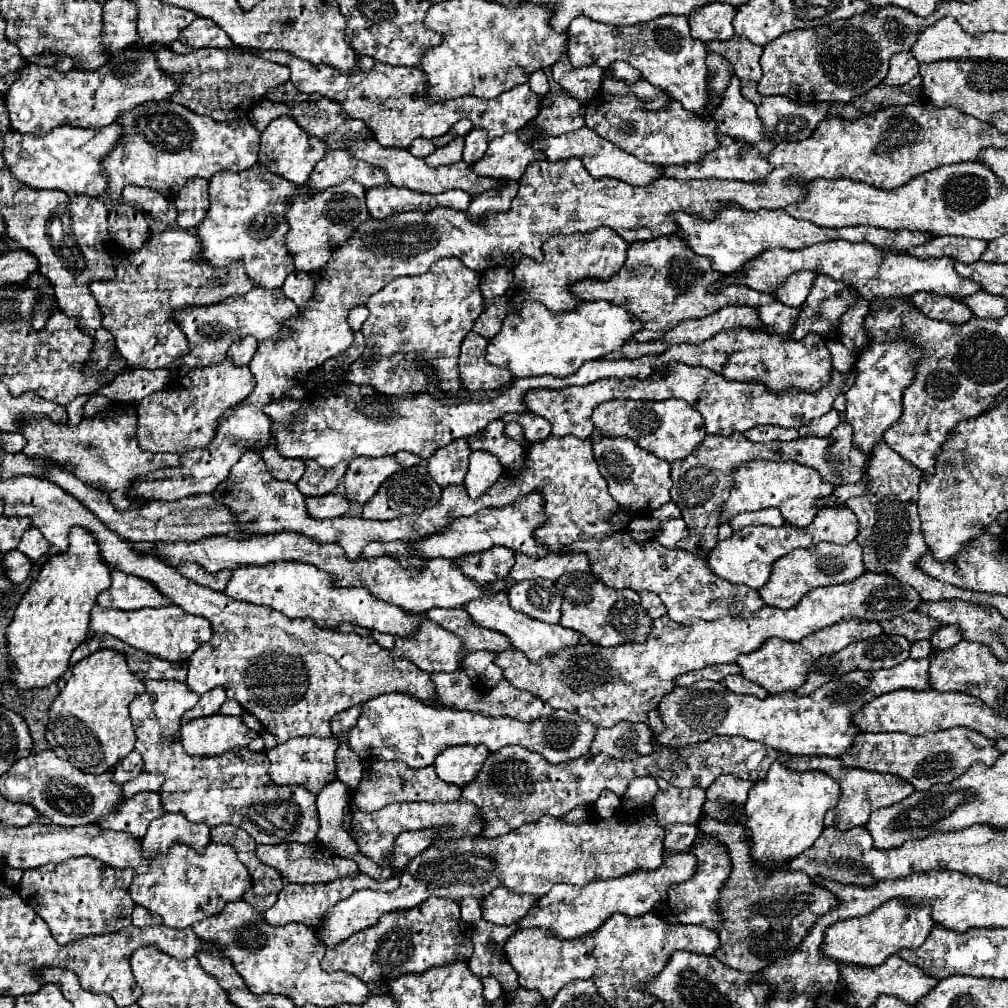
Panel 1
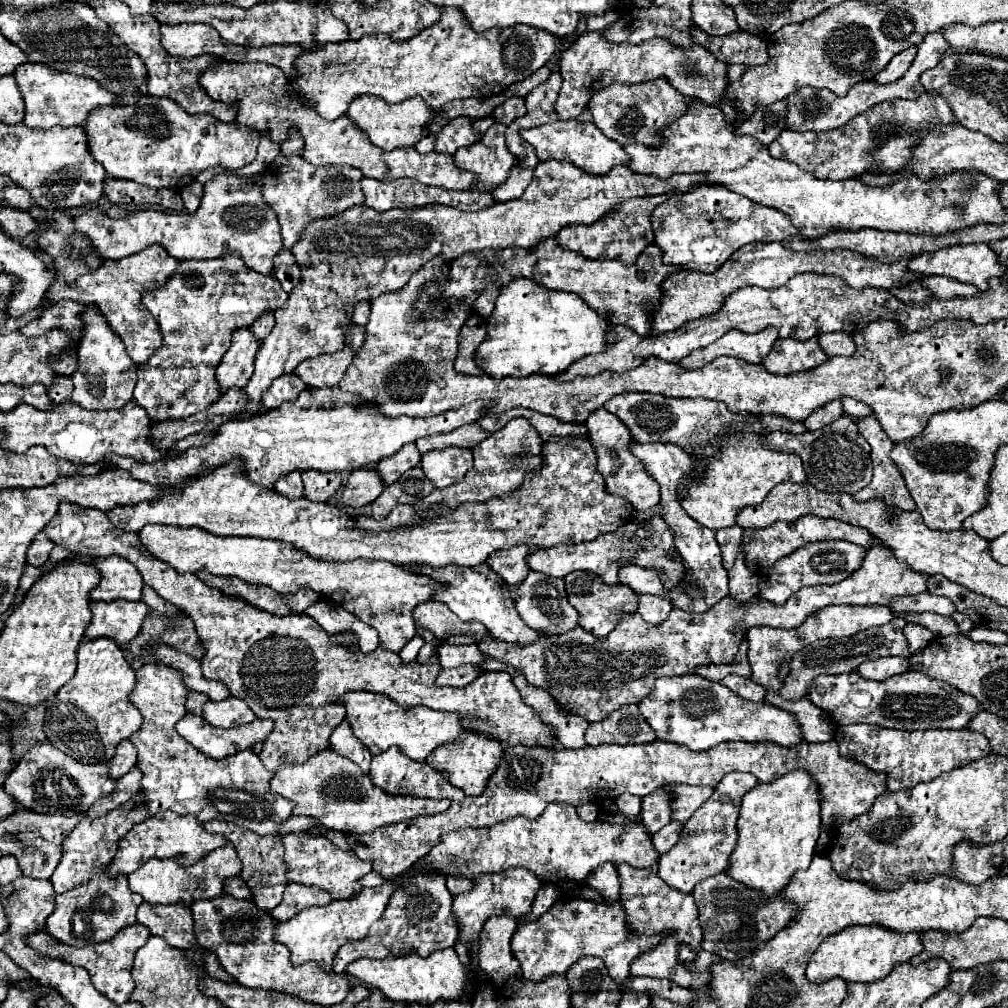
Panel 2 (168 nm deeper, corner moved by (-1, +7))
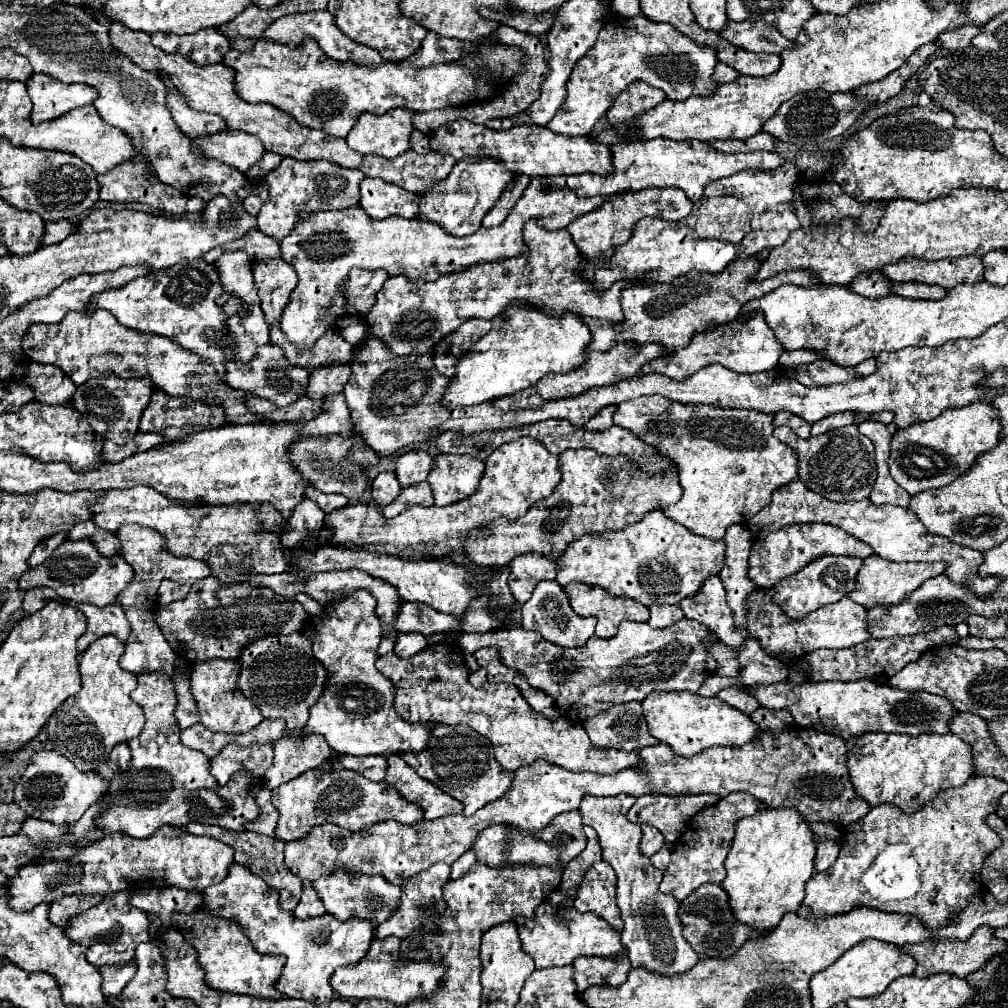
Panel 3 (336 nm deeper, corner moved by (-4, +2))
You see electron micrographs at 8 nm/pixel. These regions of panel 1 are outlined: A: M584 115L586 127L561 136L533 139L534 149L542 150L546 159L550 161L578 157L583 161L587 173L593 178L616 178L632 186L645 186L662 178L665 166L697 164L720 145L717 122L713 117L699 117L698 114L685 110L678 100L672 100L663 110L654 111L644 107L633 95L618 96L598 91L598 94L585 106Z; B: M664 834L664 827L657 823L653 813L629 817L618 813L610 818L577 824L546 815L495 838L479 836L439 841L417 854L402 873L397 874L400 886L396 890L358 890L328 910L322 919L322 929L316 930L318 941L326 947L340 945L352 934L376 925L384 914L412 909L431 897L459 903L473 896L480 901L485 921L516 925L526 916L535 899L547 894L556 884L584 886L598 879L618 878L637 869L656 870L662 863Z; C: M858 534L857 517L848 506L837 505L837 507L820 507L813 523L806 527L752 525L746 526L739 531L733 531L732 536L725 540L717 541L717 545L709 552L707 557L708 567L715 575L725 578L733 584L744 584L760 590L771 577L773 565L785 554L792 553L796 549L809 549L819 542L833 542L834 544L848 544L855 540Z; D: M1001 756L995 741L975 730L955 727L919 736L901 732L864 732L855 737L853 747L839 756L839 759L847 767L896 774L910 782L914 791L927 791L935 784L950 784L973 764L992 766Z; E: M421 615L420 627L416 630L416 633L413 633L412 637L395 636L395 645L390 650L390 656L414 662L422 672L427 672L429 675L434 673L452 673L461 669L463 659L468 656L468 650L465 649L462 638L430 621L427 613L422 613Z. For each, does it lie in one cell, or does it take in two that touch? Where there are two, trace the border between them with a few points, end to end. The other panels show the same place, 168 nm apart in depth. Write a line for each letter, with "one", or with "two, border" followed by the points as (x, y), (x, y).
A: two, border (586, 127), (594, 129), (604, 139), (608, 139), (642, 161), (660, 164), (663, 167)
B: two, border (536, 898), (527, 893), (515, 893), (502, 886), (493, 889), (480, 901)
C: one
D: one
E: one

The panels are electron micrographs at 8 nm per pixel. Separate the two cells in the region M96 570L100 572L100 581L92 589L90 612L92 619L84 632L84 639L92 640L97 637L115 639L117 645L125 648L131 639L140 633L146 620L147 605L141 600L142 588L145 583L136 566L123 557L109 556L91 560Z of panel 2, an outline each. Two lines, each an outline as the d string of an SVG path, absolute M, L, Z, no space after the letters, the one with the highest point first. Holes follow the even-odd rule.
M109 556L91 560L96 570L100 572L100 581L92 589L91 600L140 601L145 583L136 566L123 557Z
M91 600L89 607L92 619L84 632L84 639L109 637L115 639L117 645L121 645L122 648L140 633L147 616L147 605L142 600Z

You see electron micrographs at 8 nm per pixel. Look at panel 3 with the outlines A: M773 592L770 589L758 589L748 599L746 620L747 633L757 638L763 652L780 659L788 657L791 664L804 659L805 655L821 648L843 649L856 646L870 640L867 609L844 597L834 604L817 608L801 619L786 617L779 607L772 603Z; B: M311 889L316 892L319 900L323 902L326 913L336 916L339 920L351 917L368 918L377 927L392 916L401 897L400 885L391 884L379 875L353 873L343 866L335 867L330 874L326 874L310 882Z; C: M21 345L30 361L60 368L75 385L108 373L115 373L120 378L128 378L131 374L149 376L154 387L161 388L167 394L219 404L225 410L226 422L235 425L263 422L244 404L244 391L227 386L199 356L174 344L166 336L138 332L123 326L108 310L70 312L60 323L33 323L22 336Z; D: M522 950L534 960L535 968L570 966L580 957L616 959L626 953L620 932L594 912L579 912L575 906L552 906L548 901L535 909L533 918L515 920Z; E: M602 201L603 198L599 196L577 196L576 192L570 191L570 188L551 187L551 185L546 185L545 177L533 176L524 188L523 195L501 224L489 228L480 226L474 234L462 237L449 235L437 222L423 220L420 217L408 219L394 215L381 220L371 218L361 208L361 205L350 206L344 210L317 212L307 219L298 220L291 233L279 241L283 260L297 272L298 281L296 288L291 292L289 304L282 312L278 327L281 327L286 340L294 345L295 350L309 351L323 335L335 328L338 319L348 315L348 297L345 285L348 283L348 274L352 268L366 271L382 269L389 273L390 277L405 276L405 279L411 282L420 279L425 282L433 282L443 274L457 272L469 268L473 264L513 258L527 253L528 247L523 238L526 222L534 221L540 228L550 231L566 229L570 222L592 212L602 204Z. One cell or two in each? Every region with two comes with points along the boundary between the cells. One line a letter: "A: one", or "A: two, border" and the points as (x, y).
A: one
B: one
C: one
D: one
E: one

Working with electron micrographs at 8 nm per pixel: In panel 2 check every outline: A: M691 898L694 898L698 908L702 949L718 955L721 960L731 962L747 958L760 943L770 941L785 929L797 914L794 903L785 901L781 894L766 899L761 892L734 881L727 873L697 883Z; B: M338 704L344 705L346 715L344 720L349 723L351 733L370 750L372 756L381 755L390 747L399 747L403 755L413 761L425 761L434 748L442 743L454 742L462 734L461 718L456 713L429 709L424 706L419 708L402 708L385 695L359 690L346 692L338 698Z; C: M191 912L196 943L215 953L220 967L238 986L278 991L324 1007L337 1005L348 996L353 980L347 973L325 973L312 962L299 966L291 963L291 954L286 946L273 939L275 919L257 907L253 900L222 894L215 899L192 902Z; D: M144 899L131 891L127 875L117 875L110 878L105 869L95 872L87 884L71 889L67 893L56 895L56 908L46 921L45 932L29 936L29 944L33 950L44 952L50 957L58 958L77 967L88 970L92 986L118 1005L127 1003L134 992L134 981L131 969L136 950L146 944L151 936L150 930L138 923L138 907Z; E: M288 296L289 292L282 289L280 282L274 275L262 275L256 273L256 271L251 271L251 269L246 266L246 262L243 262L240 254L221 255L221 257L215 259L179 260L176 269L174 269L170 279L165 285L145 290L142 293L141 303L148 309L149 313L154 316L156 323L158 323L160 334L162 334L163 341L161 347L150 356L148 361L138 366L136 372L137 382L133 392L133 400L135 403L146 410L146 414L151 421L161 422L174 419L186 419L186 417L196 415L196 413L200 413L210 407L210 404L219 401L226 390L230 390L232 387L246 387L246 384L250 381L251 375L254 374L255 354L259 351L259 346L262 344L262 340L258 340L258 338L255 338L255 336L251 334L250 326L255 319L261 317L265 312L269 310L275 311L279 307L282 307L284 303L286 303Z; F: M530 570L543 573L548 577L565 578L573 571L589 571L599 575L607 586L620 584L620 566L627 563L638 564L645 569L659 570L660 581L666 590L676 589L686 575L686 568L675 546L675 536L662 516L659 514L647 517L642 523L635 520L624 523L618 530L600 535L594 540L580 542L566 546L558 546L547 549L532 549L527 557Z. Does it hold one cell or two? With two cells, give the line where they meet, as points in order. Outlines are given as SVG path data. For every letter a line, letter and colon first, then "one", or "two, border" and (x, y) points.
A: one
B: one
C: one
D: two, border (138, 923), (125, 926), (114, 936), (102, 942), (80, 947), (65, 944), (45, 932)
E: two, border (249, 328), (242, 326), (231, 334), (230, 344), (215, 368), (218, 389), (222, 393)
F: one

